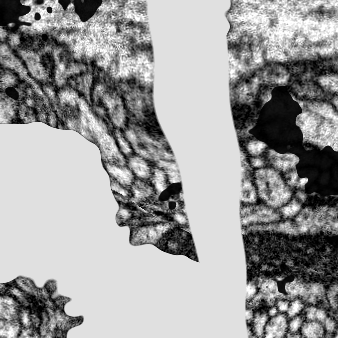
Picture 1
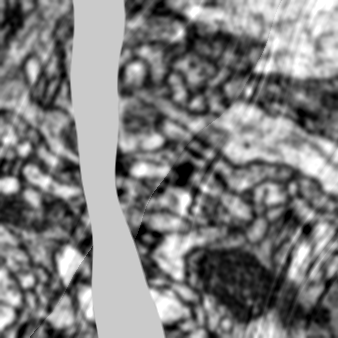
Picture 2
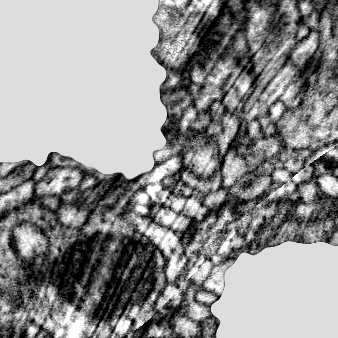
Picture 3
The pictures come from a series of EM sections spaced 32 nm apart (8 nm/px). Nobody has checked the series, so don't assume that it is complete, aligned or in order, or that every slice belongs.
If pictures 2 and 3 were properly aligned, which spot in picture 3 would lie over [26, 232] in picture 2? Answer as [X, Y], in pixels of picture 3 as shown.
[320, 231]

